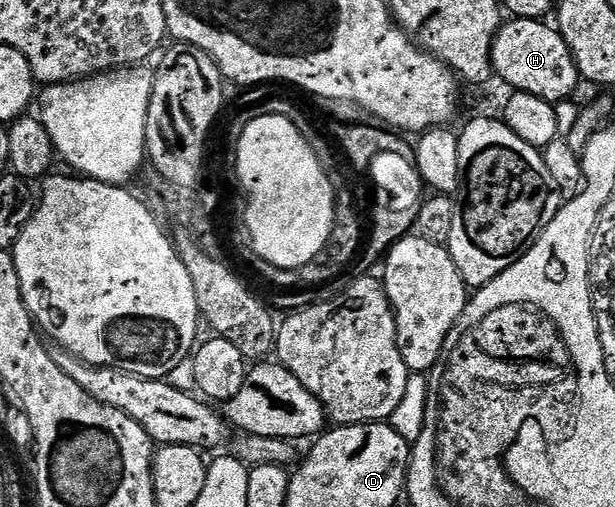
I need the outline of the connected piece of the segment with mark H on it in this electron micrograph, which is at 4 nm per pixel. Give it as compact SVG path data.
M510 18L502 22L493 38L493 70L496 78L510 83L513 91L526 91L543 97L549 103L568 100L579 78L577 63L571 49L556 26L541 19Z

